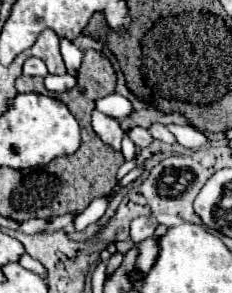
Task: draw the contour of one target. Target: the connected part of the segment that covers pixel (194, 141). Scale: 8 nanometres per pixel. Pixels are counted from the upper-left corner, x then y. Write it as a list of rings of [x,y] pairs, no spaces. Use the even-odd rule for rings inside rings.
[[[170,124],[168,130],[176,136],[176,140],[186,146],[186,148],[200,148],[204,142],[206,142],[206,136],[190,126],[176,126],[176,124]]]

